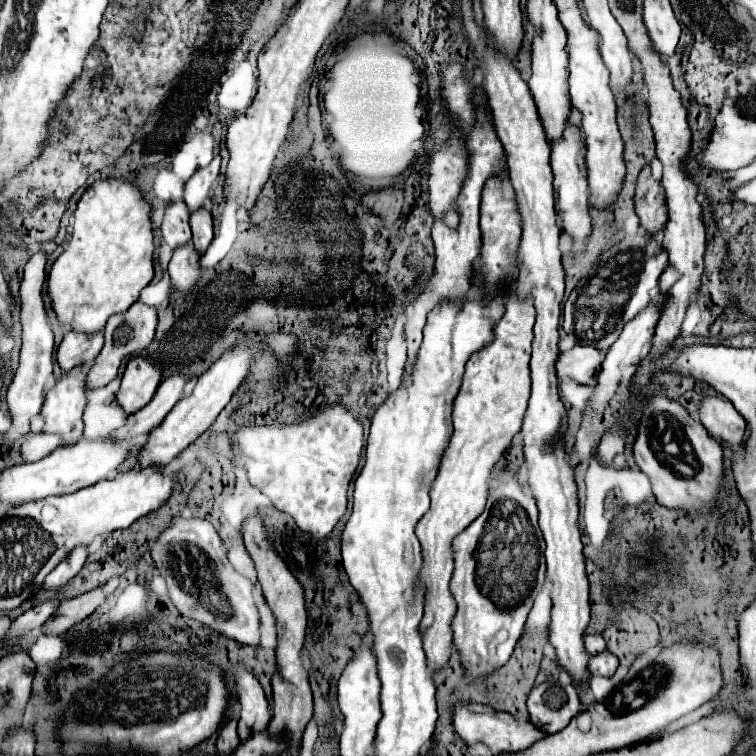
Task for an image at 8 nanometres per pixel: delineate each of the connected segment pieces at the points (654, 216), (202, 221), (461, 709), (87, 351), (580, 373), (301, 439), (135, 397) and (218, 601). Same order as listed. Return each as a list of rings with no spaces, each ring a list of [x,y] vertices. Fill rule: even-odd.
[[[651,166],[643,168],[637,178],[635,212],[641,220],[641,226],[649,234],[657,234],[667,220],[667,208],[659,200],[659,192],[661,192],[661,184],[651,176]]]
[[[199,208],[191,212],[191,230],[193,230],[193,244],[203,254],[213,240],[213,220],[209,210]]]
[[[459,704],[453,712],[453,726],[455,732],[467,742],[481,742],[485,744],[493,754],[501,754],[501,752],[521,752],[525,748],[529,748],[531,744],[535,744],[537,740],[541,740],[545,734],[533,726],[529,720],[515,720],[511,714],[507,712],[497,712],[489,706],[483,704]]]
[[[107,178],[107,180],[97,180],[91,188],[85,190],[81,196],[77,210],[75,210],[75,230],[73,236],[67,244],[67,250],[53,262],[51,272],[47,276],[47,294],[53,302],[53,310],[61,326],[75,330],[67,332],[63,342],[57,348],[57,364],[61,366],[63,372],[69,372],[77,366],[91,366],[95,358],[99,356],[103,348],[103,330],[105,322],[113,314],[123,314],[131,308],[133,302],[137,302],[139,292],[151,282],[153,278],[153,226],[149,218],[151,206],[143,200],[139,190],[119,178]]]
[[[575,346],[569,352],[563,352],[557,360],[557,374],[573,378],[581,384],[597,382],[597,372],[601,370],[605,350],[597,350],[593,346]]]
[[[335,404],[295,424],[241,426],[217,436],[225,440],[225,456],[245,468],[249,482],[269,496],[275,508],[291,514],[303,532],[315,538],[329,536],[347,510],[349,480],[365,444],[363,426],[349,410]],[[233,444],[239,450],[235,460]]]
[[[145,358],[129,360],[121,378],[121,388],[115,394],[123,412],[133,414],[141,410],[153,398],[159,382],[161,372],[157,372],[157,368],[149,364],[149,360]]]
[[[175,516],[151,546],[151,556],[167,580],[169,596],[177,610],[241,644],[259,644],[259,612],[253,600],[253,584],[231,566],[211,522]]]

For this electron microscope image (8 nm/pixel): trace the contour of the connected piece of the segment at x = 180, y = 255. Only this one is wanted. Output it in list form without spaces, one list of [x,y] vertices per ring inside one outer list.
[[[183,244],[177,248],[169,260],[171,284],[177,290],[189,290],[199,280],[199,252],[193,244]]]

